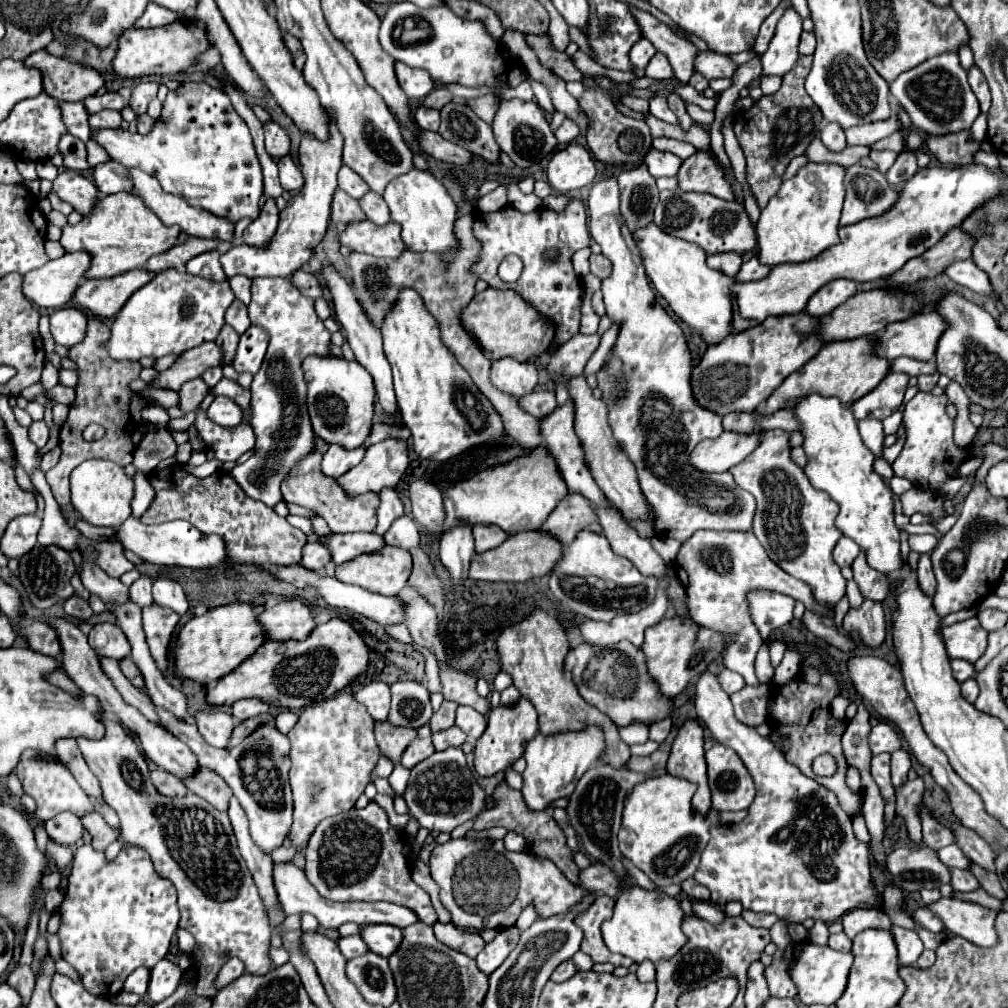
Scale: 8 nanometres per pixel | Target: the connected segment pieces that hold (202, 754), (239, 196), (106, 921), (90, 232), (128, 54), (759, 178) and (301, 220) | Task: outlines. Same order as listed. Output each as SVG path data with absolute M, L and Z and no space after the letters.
M159 709L161 723L183 743L189 745L189 749L197 755L199 765L213 769L217 775L225 779L225 783L231 787L233 795L239 799L241 807L245 809L251 825L251 837L253 841L267 853L271 853L275 847L279 847L285 841L285 835L293 823L293 799L291 799L291 787L289 787L289 737L283 735L275 725L259 725L247 739L243 739L233 749L215 749L209 747L203 737L197 731L195 723L181 721L167 713L165 709Z
M183 83L175 91L169 91L163 102L162 115L149 135L131 135L123 129L99 129L99 133L95 133L95 129L91 129L91 141L99 143L109 153L109 157L119 161L121 165L137 167L153 175L163 191L183 197L189 205L203 207L209 213L215 213L217 217L223 217L231 223L237 223L243 217L259 217L263 183L251 133L245 121L233 109L231 99L209 83Z
M91 845L77 847L69 873L69 887L59 913L61 927L57 935L61 939L63 959L81 973L83 985L89 993L105 999L115 997L121 991L125 979L137 967L151 967L167 955L171 937L177 931L179 923L175 887L171 885L171 881L155 873L149 853L137 845L121 849L121 853L113 861L109 861L103 853L97 853Z
M113 193L111 197L99 197L95 211L83 217L77 225L65 225L61 245L65 251L91 253L91 267L85 277L103 279L115 277L131 269L141 269L153 255L171 249L177 243L181 229L177 225L163 225L157 215L145 207L145 203L133 193Z
M175 21L175 25L163 25L159 29L127 29L119 37L113 69L117 75L129 79L185 73L207 49L207 33L203 33L203 25L197 21L187 21L187 25L179 25L179 21Z
M801 55L795 69L783 77L783 85L777 93L761 97L759 101L753 103L751 109L739 111L733 119L735 137L739 139L739 145L747 159L747 183L753 195L757 197L761 209L779 191L781 177L789 161L793 157L803 155L811 139L819 135L823 117L819 107L811 101L811 97L803 87L809 71L811 71L811 55L809 57Z
M329 115L329 137L325 141L319 141L311 133L303 133L303 139L299 145L299 163L301 163L301 173L305 179L303 189L295 193L291 201L287 203L287 207L281 211L277 233L273 235L267 249L237 245L237 247L231 247L221 257L227 277L233 277L233 275L245 275L249 279L289 277L293 271L297 271L309 261L311 249L323 239L329 225L331 199L337 189L337 171L341 167L341 149L343 149L343 137L331 115Z

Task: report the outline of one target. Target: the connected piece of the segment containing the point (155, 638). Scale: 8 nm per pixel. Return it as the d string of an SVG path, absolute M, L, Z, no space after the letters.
M155 603L143 609L143 629L145 629L147 645L161 673L167 673L169 669L169 643L177 623L179 623L179 615L175 615L171 609L159 607Z

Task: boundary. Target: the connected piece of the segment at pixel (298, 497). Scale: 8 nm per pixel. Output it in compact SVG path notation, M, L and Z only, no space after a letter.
M314 451L299 461L297 465L293 465L293 469L289 469L289 473L281 485L283 499L315 511L319 517L323 517L327 521L329 529L335 533L373 531L377 525L379 495L377 493L365 493L359 497L347 497L347 493L343 493L343 489L339 489L339 483L335 477L323 475L323 471L321 471L322 459L323 454Z

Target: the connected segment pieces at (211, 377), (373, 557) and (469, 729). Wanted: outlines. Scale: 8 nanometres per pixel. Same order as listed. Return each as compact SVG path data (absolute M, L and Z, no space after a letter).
M220 366L208 369L202 375L203 380L210 388L215 387L216 384L222 379L222 377L223 373L222 368Z
M383 547L379 553L355 557L337 567L335 577L343 583L359 585L381 595L397 595L411 575L411 553L405 549Z
M459 705L455 725L461 727L467 733L467 741L477 741L487 727L487 719L479 711L475 711L471 707L465 707L465 705Z

